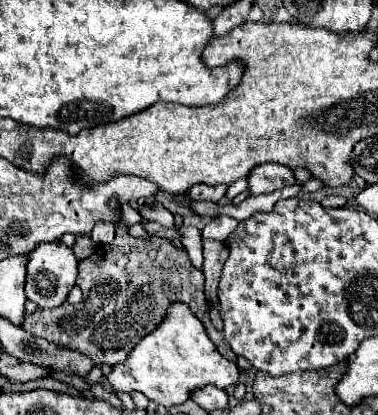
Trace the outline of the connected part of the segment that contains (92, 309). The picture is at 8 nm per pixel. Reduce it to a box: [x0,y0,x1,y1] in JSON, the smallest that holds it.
[23,228,237,366]

